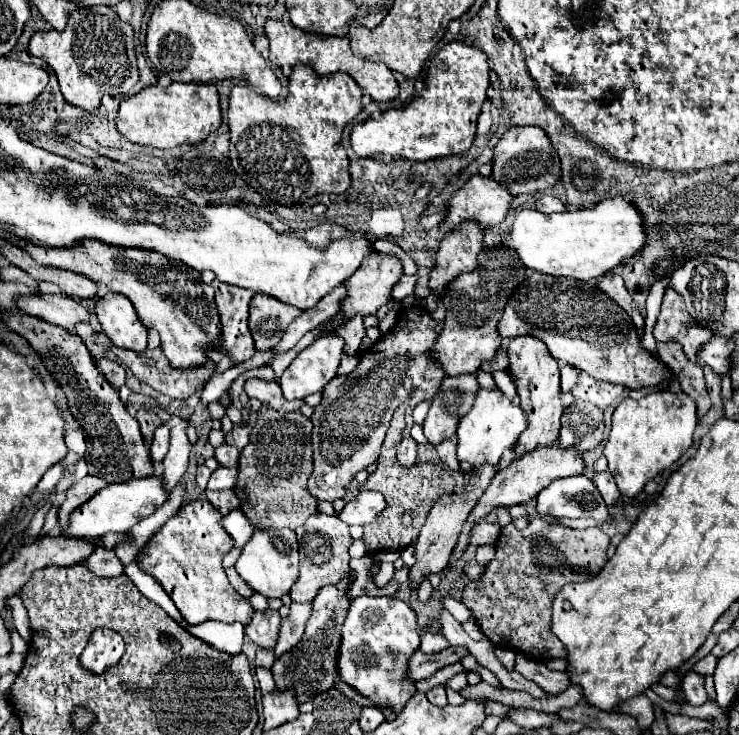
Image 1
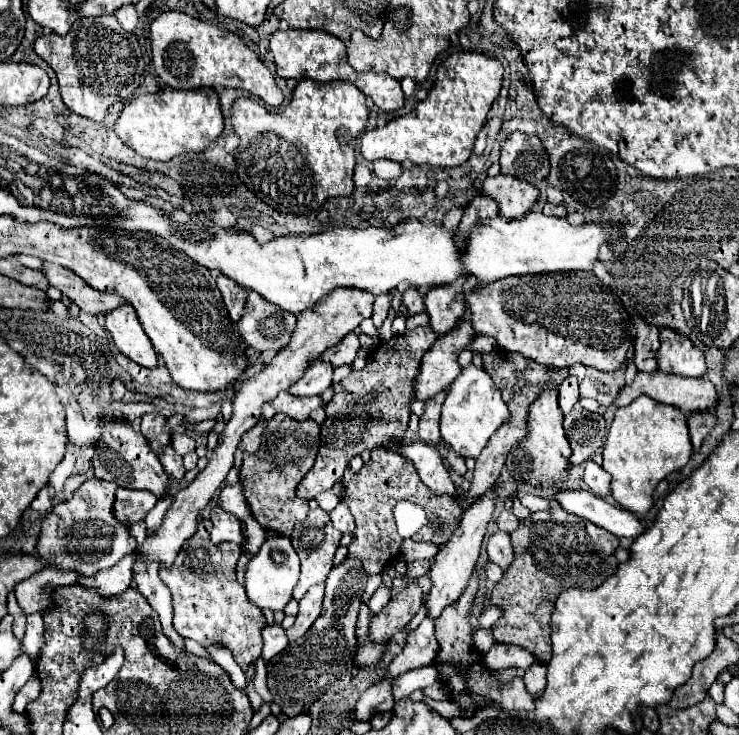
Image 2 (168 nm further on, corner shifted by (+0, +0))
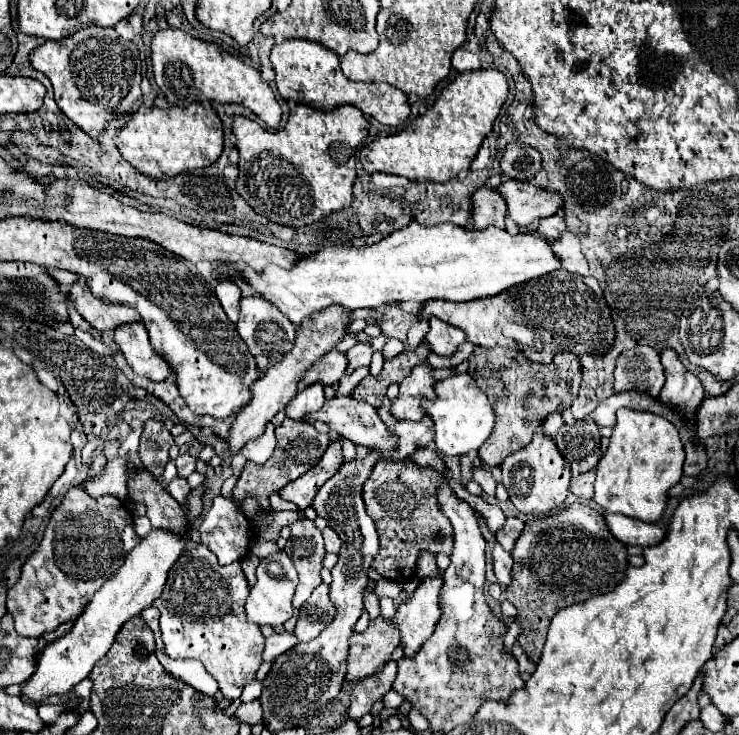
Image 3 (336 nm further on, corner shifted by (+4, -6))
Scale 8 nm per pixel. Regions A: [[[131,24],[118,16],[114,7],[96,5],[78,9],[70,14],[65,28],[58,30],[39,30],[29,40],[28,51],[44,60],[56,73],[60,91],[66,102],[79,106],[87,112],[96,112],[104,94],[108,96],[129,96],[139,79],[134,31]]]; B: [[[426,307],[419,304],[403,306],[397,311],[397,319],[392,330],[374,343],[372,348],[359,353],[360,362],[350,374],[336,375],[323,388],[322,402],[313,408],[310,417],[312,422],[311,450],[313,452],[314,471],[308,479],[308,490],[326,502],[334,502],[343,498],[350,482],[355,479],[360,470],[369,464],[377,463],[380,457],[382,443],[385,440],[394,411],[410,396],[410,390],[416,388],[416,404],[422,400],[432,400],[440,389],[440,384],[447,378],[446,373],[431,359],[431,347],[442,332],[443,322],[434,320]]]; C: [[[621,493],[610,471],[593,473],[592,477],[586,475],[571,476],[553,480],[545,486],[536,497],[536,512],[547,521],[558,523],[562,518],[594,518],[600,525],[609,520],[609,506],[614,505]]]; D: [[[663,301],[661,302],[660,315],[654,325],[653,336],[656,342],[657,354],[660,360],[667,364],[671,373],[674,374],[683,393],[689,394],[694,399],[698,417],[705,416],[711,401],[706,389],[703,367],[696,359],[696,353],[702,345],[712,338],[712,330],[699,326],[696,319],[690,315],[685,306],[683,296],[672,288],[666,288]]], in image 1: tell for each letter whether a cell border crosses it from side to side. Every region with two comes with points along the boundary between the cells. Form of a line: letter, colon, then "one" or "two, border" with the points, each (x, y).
A: one
B: one
C: two, border (592, 477), (593, 484), (607, 507)
D: two, border (657, 341), (676, 341), (686, 355), (691, 360), (696, 361)

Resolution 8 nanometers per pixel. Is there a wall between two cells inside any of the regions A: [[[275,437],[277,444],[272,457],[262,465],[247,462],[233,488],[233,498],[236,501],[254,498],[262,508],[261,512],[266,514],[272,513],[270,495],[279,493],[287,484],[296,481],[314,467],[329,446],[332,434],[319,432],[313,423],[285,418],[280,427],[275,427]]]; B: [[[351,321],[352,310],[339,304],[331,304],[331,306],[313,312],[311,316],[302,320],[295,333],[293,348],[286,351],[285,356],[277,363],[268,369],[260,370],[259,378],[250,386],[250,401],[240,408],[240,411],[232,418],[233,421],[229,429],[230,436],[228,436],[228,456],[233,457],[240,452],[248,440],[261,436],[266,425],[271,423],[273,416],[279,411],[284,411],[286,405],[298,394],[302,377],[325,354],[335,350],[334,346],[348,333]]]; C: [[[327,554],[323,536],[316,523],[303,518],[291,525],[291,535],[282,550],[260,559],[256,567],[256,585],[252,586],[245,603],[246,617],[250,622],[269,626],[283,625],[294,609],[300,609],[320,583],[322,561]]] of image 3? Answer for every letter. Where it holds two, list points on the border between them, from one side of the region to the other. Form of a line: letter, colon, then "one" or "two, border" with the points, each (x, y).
A: one
B: one
C: two, border (282, 549), (293, 563), (298, 579), (291, 600), (293, 609)

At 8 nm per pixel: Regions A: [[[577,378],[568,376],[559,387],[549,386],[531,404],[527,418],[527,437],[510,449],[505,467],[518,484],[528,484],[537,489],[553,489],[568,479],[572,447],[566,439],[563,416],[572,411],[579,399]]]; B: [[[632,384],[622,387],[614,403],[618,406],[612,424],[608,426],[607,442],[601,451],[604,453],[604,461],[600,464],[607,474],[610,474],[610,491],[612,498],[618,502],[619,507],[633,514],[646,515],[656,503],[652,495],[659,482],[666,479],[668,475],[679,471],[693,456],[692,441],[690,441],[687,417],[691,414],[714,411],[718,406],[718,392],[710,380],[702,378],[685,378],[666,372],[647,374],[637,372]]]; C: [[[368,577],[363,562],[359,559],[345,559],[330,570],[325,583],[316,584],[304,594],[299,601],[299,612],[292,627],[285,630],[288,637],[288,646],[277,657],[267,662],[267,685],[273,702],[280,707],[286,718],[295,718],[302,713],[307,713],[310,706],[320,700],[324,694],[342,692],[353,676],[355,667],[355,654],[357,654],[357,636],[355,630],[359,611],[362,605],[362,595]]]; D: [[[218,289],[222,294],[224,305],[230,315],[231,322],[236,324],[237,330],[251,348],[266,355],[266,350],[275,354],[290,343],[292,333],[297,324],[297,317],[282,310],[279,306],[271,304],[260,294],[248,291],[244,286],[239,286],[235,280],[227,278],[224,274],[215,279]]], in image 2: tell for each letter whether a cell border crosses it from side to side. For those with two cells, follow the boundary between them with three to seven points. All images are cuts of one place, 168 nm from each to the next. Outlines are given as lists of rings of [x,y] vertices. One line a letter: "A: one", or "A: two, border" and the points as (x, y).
A: two, border (557, 387), (557, 405), (563, 415)
B: two, border (618, 407), (629, 403), (641, 394), (647, 394), (661, 403), (674, 405), (686, 417)
C: two, border (325, 583), (322, 611), (301, 636), (289, 641)
D: two, border (249, 291), (243, 308), (236, 324)

